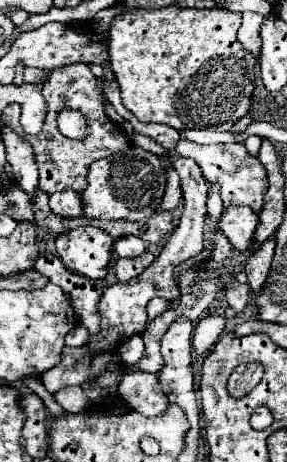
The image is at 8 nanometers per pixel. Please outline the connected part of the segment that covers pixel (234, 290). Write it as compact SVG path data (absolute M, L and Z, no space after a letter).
M233 282L233 284L227 286L225 296L227 296L229 306L231 306L237 314L241 314L243 308L247 306L247 300L249 300L249 286L247 286L247 284L237 284L237 282Z

